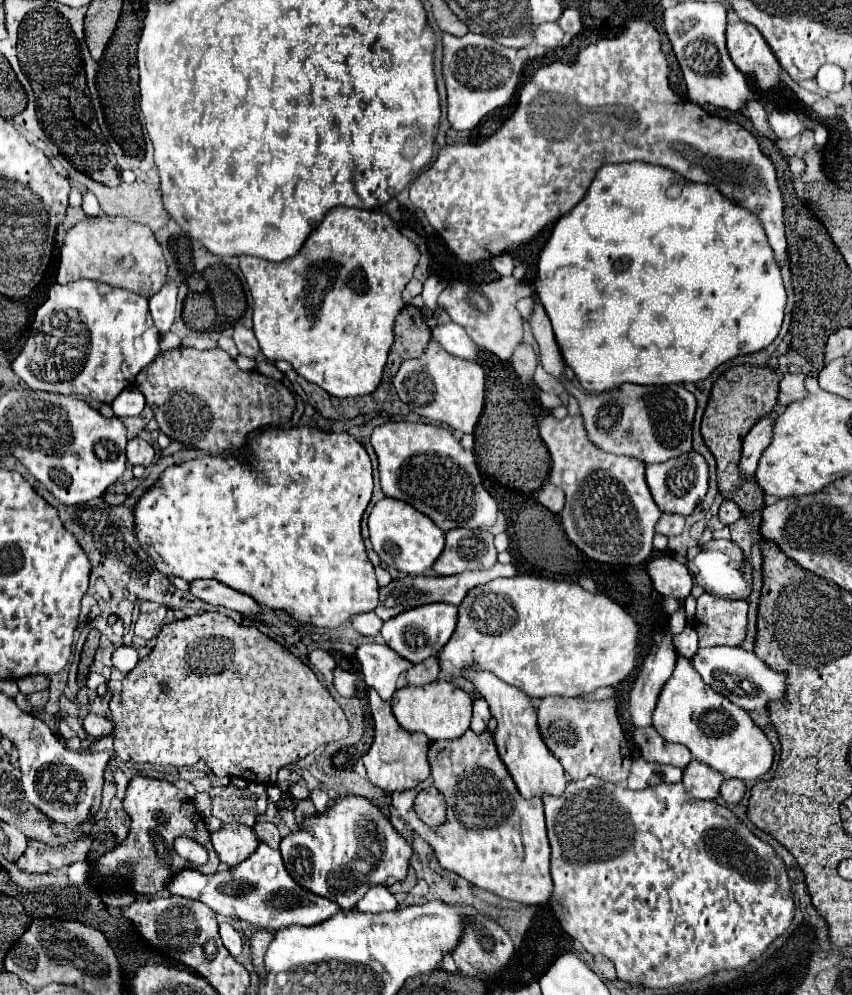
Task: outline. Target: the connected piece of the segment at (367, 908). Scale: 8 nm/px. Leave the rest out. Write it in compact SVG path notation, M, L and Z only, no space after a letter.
M372 887L356 905L362 913L382 913L382 911L394 911L398 907L394 895L386 887Z

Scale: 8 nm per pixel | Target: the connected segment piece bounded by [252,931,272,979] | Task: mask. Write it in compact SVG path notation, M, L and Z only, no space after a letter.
M258 931L252 935L252 959L254 959L254 967L260 979L264 979L264 965L262 965L262 957L264 951L268 949L268 943L272 939L272 933L268 931Z

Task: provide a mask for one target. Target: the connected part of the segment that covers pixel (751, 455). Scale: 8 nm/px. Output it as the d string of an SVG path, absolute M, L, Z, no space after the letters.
M778 413L766 415L746 435L744 449L742 449L742 461L740 461L740 471L742 471L744 477L754 475L758 459L764 453L764 447L768 447L770 441L772 441L772 429L774 429L774 419L776 417L778 417Z

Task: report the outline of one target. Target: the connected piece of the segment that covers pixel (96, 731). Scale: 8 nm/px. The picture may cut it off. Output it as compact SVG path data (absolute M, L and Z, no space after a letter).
M86 715L84 719L84 729L90 737L106 737L106 735L112 735L114 733L114 723L106 717L100 717L100 715Z

